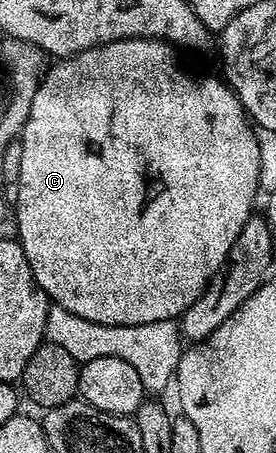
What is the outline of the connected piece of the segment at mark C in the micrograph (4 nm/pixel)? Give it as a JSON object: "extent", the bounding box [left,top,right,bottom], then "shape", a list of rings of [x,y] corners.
{"extent":[16,39,260,325],"shape":[[[117,39],[111,43],[102,43],[99,47],[93,47],[87,51],[81,51],[75,55],[70,55],[66,59],[57,60],[53,65],[47,66],[46,73],[42,79],[37,80],[38,88],[36,95],[32,99],[32,109],[28,115],[27,124],[20,136],[22,152],[20,153],[20,177],[16,184],[18,190],[18,232],[16,238],[18,244],[24,249],[24,257],[28,257],[28,265],[40,285],[40,289],[46,294],[51,304],[58,304],[68,309],[69,313],[74,313],[77,317],[82,317],[85,321],[98,322],[100,325],[146,325],[149,322],[177,320],[183,313],[191,307],[200,297],[200,293],[210,284],[211,279],[221,272],[226,265],[226,258],[236,241],[240,237],[240,229],[255,214],[254,198],[260,195],[260,145],[257,144],[257,133],[252,126],[252,120],[242,107],[242,102],[236,97],[236,93],[229,83],[218,79],[214,75],[193,75],[188,68],[182,64],[179,48],[173,43],[168,43],[164,39]]]}

